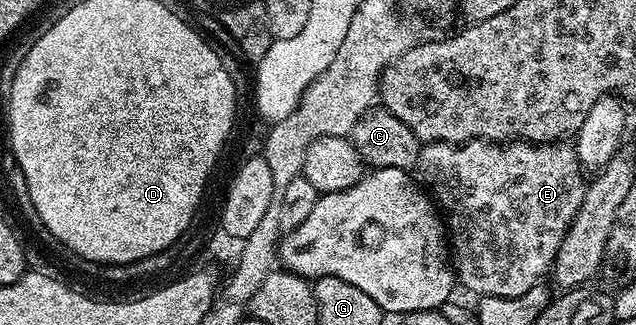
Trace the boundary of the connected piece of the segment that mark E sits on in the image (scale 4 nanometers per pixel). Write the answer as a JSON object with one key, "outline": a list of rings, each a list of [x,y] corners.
{"outline":[[[480,140],[458,144],[454,142],[429,142],[420,145],[417,174],[445,219],[445,230],[449,235],[449,261],[458,285],[460,282],[465,289],[472,290],[475,296],[511,298],[521,296],[522,293],[528,292],[529,288],[542,283],[548,277],[551,264],[555,261],[557,252],[561,248],[561,240],[565,240],[565,232],[569,232],[569,228],[573,224],[573,216],[577,216],[577,210],[581,208],[585,178],[582,178],[579,173],[581,173],[581,167],[579,158],[575,155],[575,147],[563,140],[546,144],[536,144],[526,140],[512,140],[504,143]]]}

